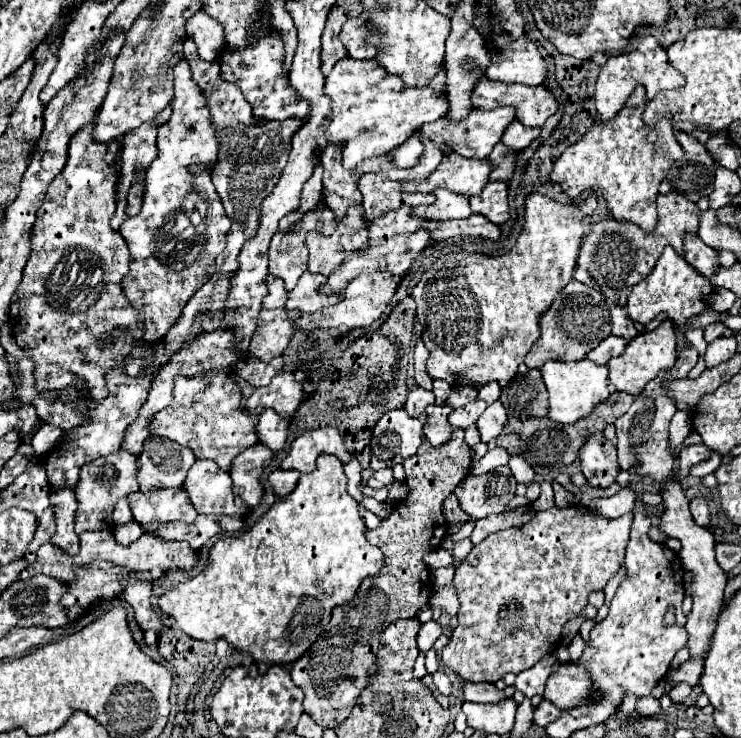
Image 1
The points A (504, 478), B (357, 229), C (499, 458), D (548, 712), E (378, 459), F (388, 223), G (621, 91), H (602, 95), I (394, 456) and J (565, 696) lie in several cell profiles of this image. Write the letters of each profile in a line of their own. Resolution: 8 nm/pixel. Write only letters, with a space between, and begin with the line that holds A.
A
B
C
D
E I
F
G H
J

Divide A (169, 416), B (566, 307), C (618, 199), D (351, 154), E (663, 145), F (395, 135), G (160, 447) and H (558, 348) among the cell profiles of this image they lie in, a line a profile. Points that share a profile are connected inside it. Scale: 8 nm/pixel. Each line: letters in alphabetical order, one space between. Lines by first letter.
A
B H
C E
D F
G

